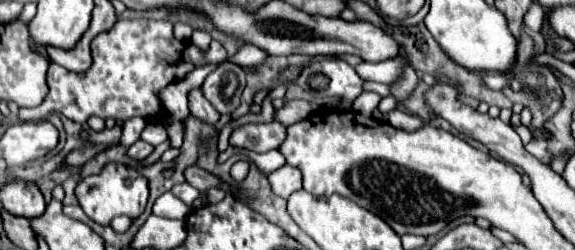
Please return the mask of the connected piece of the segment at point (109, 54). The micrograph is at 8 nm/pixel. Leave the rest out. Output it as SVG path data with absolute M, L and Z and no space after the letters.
M120 19L114 29L94 37L92 41L94 65L86 73L70 73L60 65L50 63L48 69L48 85L50 91L42 105L34 109L20 109L20 121L46 119L50 113L58 111L64 117L84 123L90 115L98 115L102 119L162 119L166 117L164 105L160 101L160 91L170 83L184 79L196 67L208 63L226 61L226 49L222 43L212 41L206 51L198 49L190 41L180 41L174 37L172 21L156 21L156 19Z

